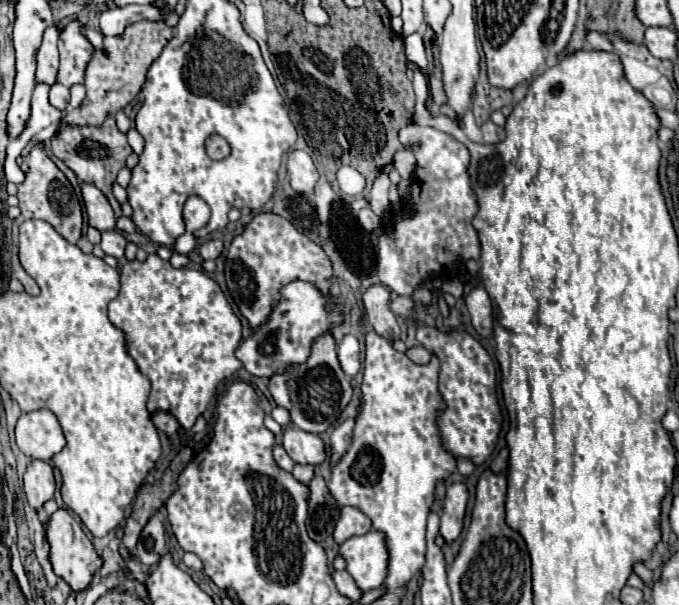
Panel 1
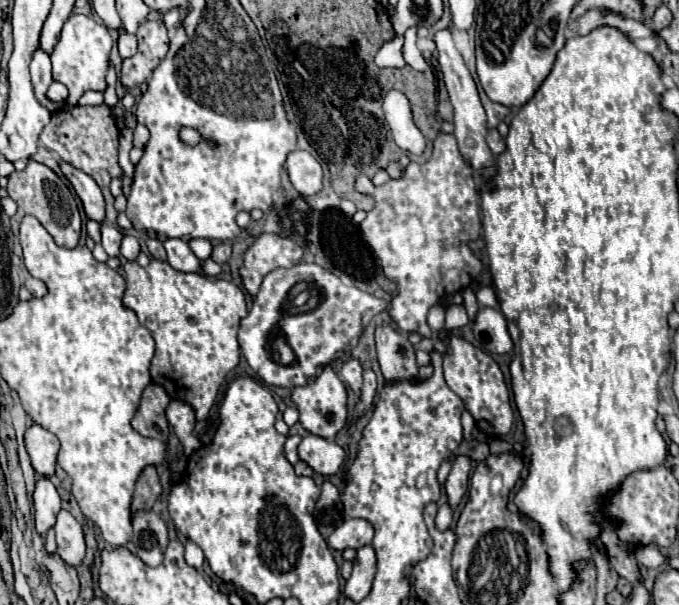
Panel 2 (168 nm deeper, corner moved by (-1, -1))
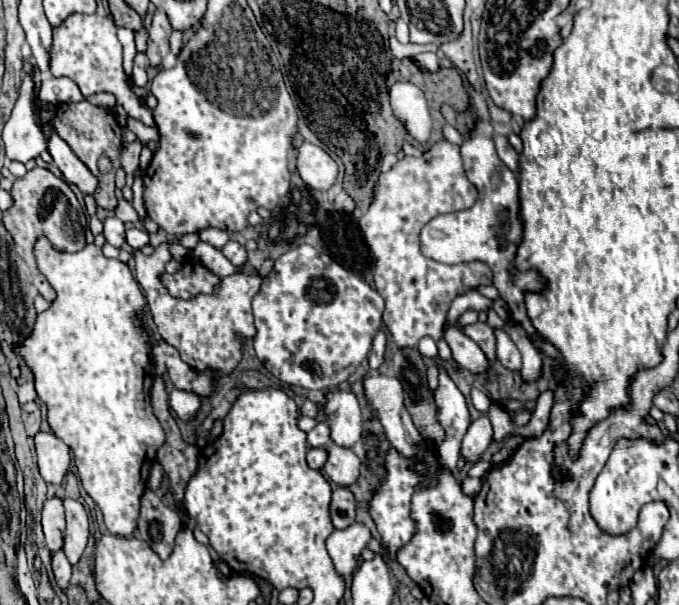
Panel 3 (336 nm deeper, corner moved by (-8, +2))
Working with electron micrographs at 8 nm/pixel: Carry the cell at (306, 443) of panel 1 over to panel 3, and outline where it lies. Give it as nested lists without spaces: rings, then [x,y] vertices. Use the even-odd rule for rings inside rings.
[[[330,443],[324,447],[328,453],[328,461],[322,467],[322,473],[332,479],[336,485],[348,487],[358,479],[360,473],[360,459],[350,447],[340,447]]]

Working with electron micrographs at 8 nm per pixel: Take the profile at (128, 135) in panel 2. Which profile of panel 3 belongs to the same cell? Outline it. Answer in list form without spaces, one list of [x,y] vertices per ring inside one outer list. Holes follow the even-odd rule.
[[[98,13],[70,15],[58,29],[54,29],[54,43],[50,57],[52,57],[50,63],[52,75],[76,81],[84,97],[98,91],[108,91],[116,97],[116,103],[122,105],[132,119],[142,123],[154,123],[150,109],[140,105],[136,93],[128,83],[126,71],[122,67],[122,45],[116,37],[116,23],[110,17],[102,17]]]

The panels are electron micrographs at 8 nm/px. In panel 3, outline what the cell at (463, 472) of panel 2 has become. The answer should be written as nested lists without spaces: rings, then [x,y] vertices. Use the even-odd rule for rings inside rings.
[[[482,415],[480,419],[470,423],[470,427],[462,439],[460,455],[468,463],[476,463],[476,461],[480,461],[482,453],[488,449],[490,443],[492,443],[492,425],[490,425],[490,419],[486,415]]]

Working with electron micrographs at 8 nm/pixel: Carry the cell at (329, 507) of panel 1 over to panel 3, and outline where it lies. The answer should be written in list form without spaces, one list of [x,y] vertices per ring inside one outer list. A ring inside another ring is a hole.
[[[338,487],[332,491],[330,501],[330,519],[336,529],[344,529],[356,519],[356,501],[348,487]]]

